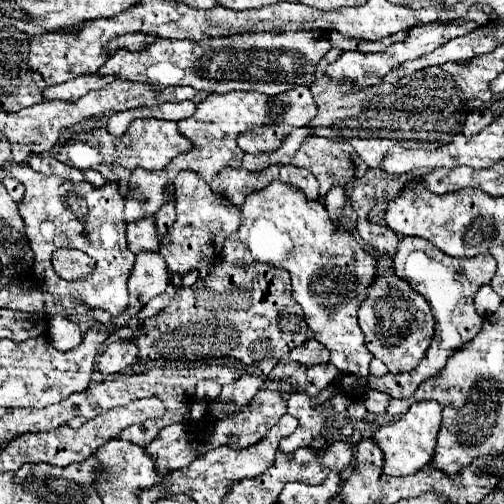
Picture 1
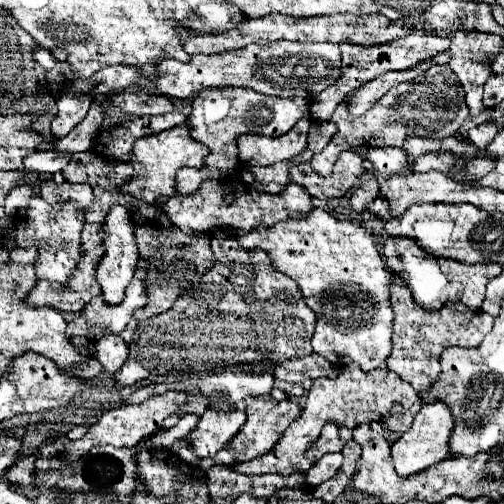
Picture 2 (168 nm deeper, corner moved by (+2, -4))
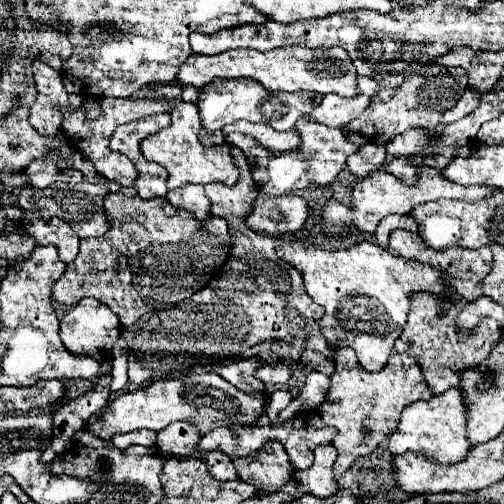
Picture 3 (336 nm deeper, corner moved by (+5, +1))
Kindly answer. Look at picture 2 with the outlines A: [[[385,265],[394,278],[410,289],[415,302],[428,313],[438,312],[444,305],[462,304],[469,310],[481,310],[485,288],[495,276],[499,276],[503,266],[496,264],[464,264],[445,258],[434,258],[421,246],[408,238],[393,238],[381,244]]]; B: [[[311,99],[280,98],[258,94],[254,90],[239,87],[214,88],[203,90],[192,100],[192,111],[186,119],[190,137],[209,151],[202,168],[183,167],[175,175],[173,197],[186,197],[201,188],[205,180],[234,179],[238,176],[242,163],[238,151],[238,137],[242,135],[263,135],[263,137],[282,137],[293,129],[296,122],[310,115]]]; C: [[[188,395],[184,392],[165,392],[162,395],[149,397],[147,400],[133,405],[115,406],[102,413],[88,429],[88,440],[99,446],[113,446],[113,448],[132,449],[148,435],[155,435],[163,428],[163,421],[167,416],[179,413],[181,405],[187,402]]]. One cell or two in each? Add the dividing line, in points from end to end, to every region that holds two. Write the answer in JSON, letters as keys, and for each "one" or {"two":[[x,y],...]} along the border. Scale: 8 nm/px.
{"A":"one","B":"one","C":"one"}

